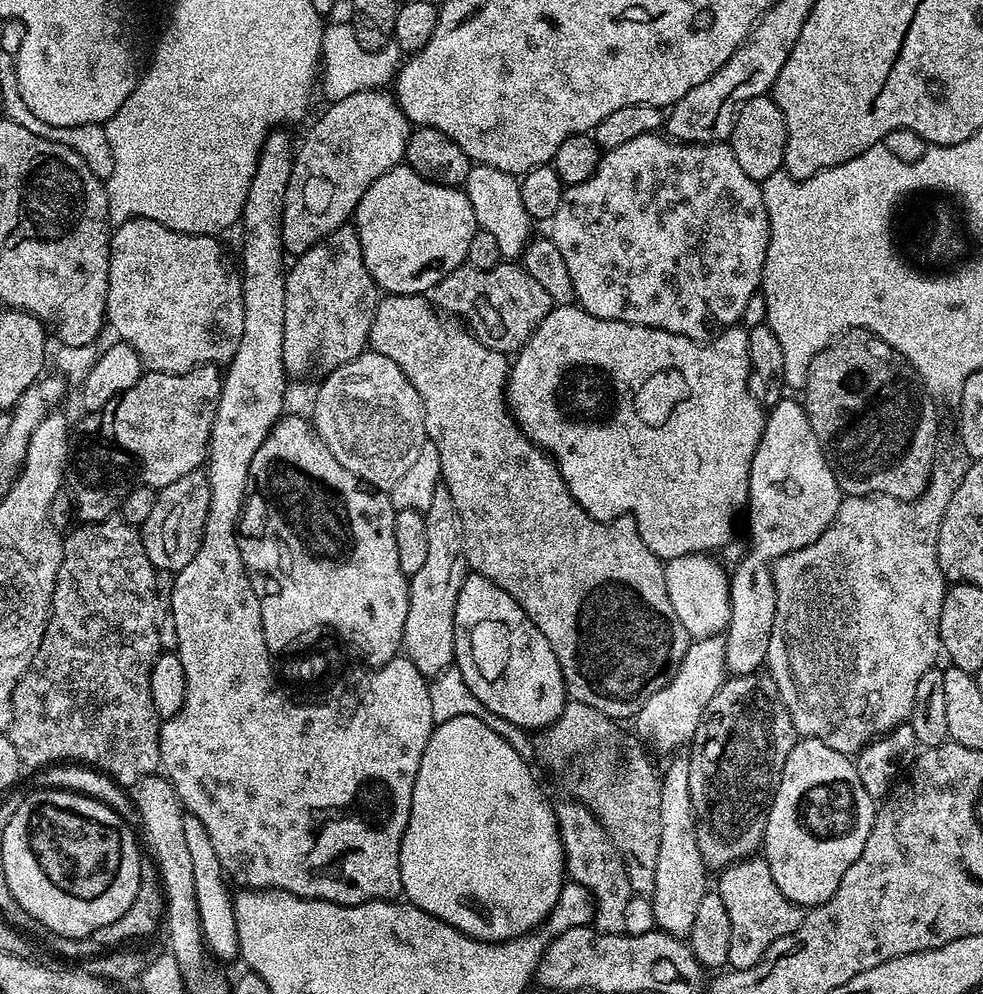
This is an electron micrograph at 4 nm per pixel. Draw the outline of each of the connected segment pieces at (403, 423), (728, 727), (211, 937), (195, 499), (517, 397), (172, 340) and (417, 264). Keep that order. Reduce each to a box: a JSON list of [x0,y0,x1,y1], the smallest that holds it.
[[311,350,429,490],[687,670,798,870],[182,815,240,962],[140,469,210,574],[508,304,765,561],[105,216,244,372],[354,166,478,296]]

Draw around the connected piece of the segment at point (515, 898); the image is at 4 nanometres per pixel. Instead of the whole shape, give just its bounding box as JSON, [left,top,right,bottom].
[400,716,566,940]

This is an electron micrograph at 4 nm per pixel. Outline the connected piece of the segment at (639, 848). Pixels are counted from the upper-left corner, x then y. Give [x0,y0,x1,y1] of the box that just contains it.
[535,700,662,897]

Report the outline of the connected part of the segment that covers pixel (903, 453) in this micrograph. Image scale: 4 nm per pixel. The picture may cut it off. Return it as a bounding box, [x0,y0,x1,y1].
[802,330,936,500]

